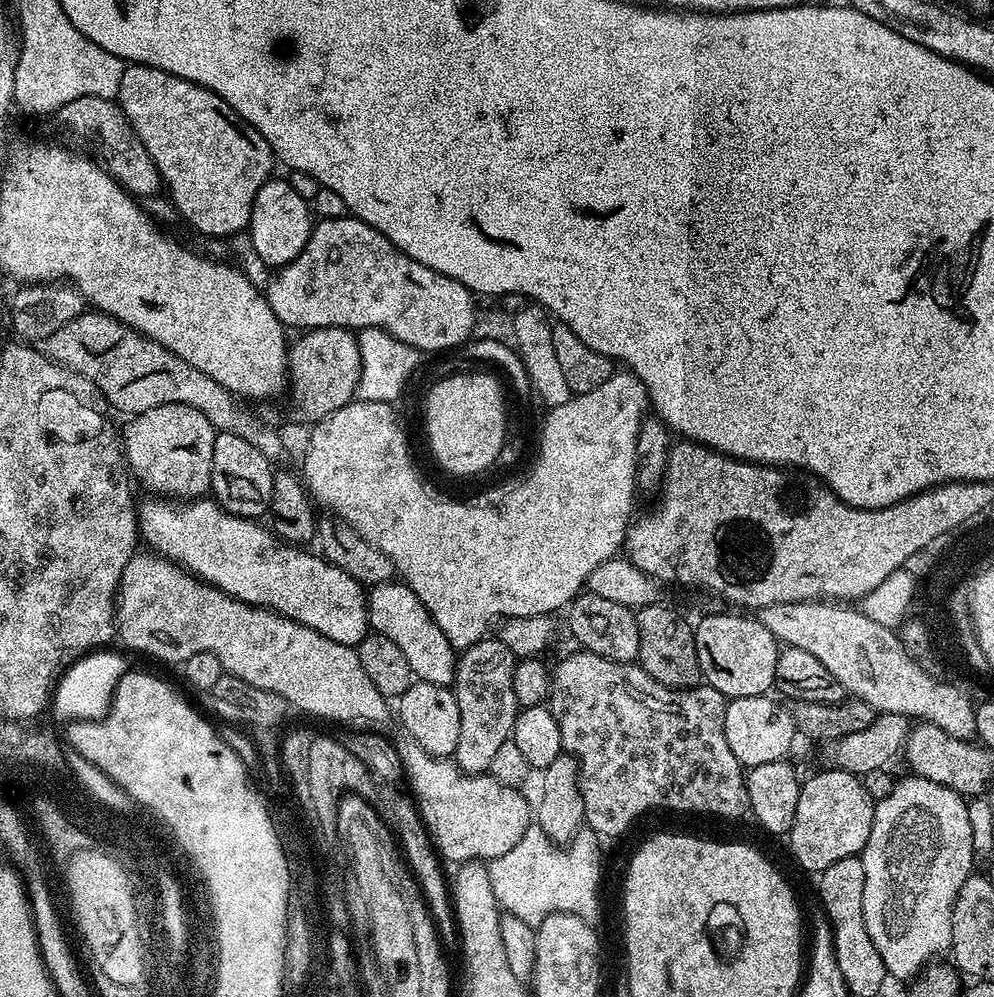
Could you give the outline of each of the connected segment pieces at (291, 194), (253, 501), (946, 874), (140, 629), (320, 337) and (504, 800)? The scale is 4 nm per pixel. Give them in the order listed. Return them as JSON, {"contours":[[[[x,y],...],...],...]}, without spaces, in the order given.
{"contours":[[[[270,178],[258,190],[254,198],[254,206],[250,210],[247,233],[252,240],[251,251],[262,258],[273,269],[289,264],[306,246],[306,242],[312,237],[312,225],[314,223],[314,213],[309,201],[294,190],[294,186],[288,184],[287,179]]],[[[229,432],[219,433],[214,442],[214,460],[212,462],[212,486],[211,495],[217,504],[220,504],[227,512],[233,512],[236,516],[260,518],[260,515],[269,511],[272,502],[272,478],[274,475],[273,461],[266,459],[246,438],[238,438],[238,434]]],[[[908,774],[905,780],[897,779],[893,783],[890,794],[886,798],[875,801],[874,822],[870,826],[870,838],[866,842],[862,859],[866,870],[866,886],[862,894],[862,910],[864,911],[864,921],[866,922],[866,934],[870,934],[870,942],[882,954],[882,962],[886,966],[889,977],[894,981],[911,981],[920,975],[925,968],[933,963],[935,956],[940,956],[949,951],[952,946],[952,911],[954,902],[958,898],[958,890],[962,890],[962,882],[966,882],[968,876],[973,875],[972,859],[972,835],[970,834],[970,814],[968,813],[969,801],[965,797],[959,796],[954,790],[942,786],[938,782],[930,782],[926,778],[915,774]]],[[[144,550],[126,562],[126,570],[120,575],[120,591],[116,593],[116,630],[118,640],[136,652],[145,652],[156,660],[179,665],[191,655],[209,652],[218,658],[223,671],[230,676],[250,682],[260,690],[282,694],[282,698],[293,709],[308,716],[321,716],[336,724],[345,724],[348,730],[364,730],[369,726],[380,726],[388,716],[389,701],[370,682],[355,647],[339,644],[297,620],[291,620],[273,612],[271,608],[256,608],[226,594],[221,588],[205,584],[193,576],[187,568],[180,567],[175,560]]],[[[310,328],[288,348],[292,416],[296,420],[324,420],[334,410],[352,403],[362,374],[357,333],[350,328]]],[[[411,742],[405,744],[402,768],[406,780],[412,783],[411,795],[435,851],[445,861],[453,860],[456,866],[465,860],[491,862],[518,846],[534,820],[533,809],[528,809],[521,789],[502,786],[487,774],[465,775],[451,759],[431,756]]]]}

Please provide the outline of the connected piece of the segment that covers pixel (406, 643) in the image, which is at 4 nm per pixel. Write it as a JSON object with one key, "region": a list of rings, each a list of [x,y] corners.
{"region":[[[389,582],[375,585],[367,593],[367,598],[369,629],[375,635],[390,638],[390,642],[402,650],[406,662],[410,662],[413,677],[431,684],[451,685],[456,674],[457,649],[453,648],[446,634],[438,630],[418,594],[414,594],[414,590],[410,590],[403,582]]]}

